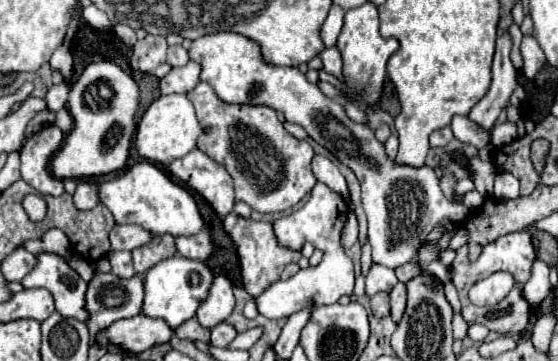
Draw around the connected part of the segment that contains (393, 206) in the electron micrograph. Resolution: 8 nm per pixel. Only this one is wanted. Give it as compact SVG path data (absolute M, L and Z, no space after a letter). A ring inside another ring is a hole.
M212 33L196 39L188 49L190 59L202 65L200 81L212 85L216 95L226 103L248 103L248 105L268 105L282 111L286 121L302 125L306 133L346 167L354 171L362 187L362 203L368 215L368 239L372 245L374 263L396 269L408 263L420 249L426 235L442 219L450 219L456 225L466 219L468 209L458 203L450 203L432 167L406 167L394 163L386 155L384 143L374 137L368 125L358 125L348 119L344 107L326 97L318 85L310 83L298 67L274 67L266 65L260 55L258 43L246 39L238 33ZM366 169L366 175L364 175Z

